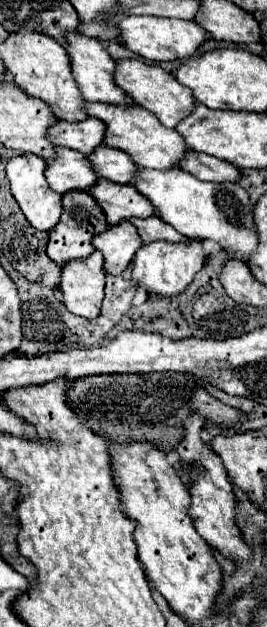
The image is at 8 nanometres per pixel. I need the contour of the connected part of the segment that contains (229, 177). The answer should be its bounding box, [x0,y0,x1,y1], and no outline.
[183,150,243,182]

